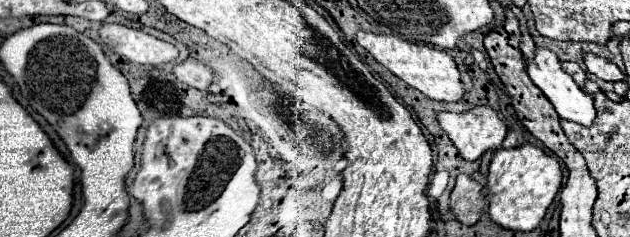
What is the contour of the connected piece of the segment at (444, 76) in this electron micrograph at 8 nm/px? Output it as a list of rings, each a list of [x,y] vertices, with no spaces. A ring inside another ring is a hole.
[[[356,33],[354,41],[362,45],[378,63],[382,63],[390,73],[402,79],[406,85],[422,91],[426,97],[436,101],[462,101],[464,89],[460,81],[460,71],[454,59],[444,51],[430,45],[416,45],[392,35],[374,35],[374,33]]]

